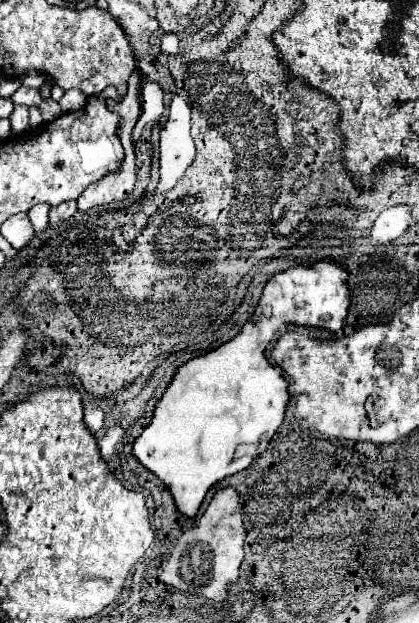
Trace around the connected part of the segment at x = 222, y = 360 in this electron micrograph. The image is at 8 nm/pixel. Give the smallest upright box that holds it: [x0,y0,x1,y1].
[133,259,349,517]

